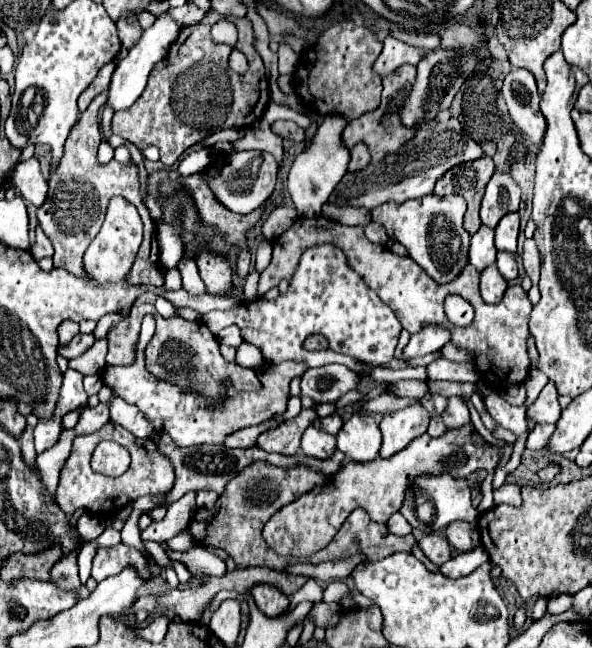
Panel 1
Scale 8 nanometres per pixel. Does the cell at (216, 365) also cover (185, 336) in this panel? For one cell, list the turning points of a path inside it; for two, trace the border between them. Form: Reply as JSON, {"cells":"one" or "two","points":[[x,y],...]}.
{"cells":"one","points":[[213,347]]}

